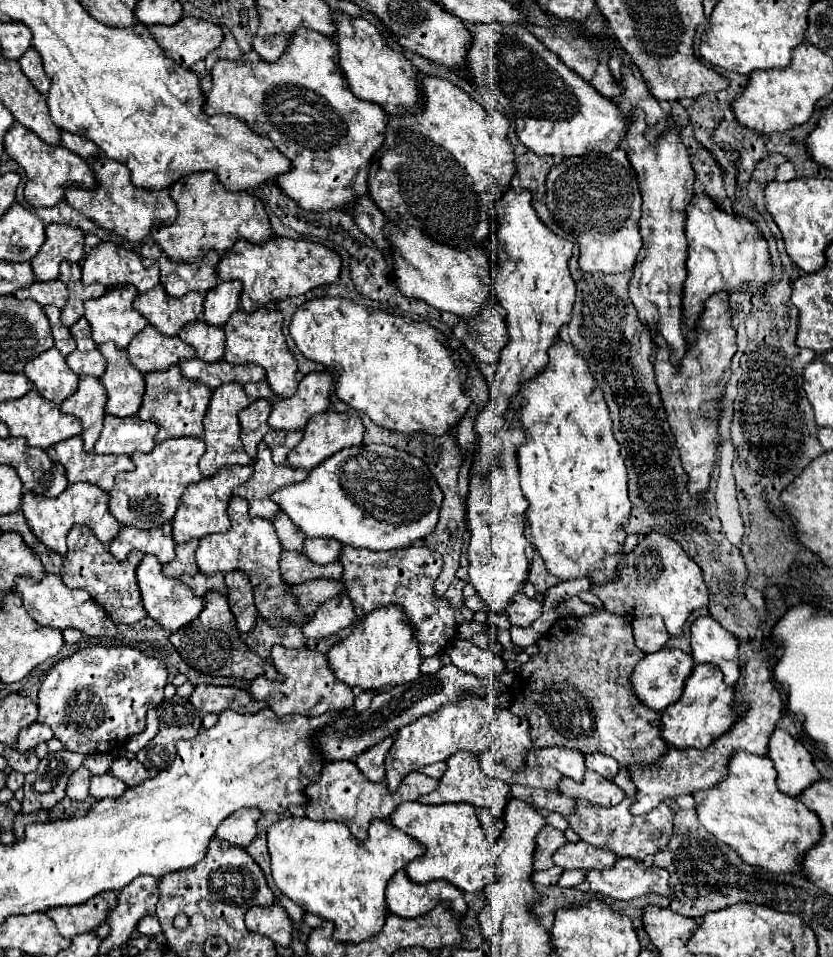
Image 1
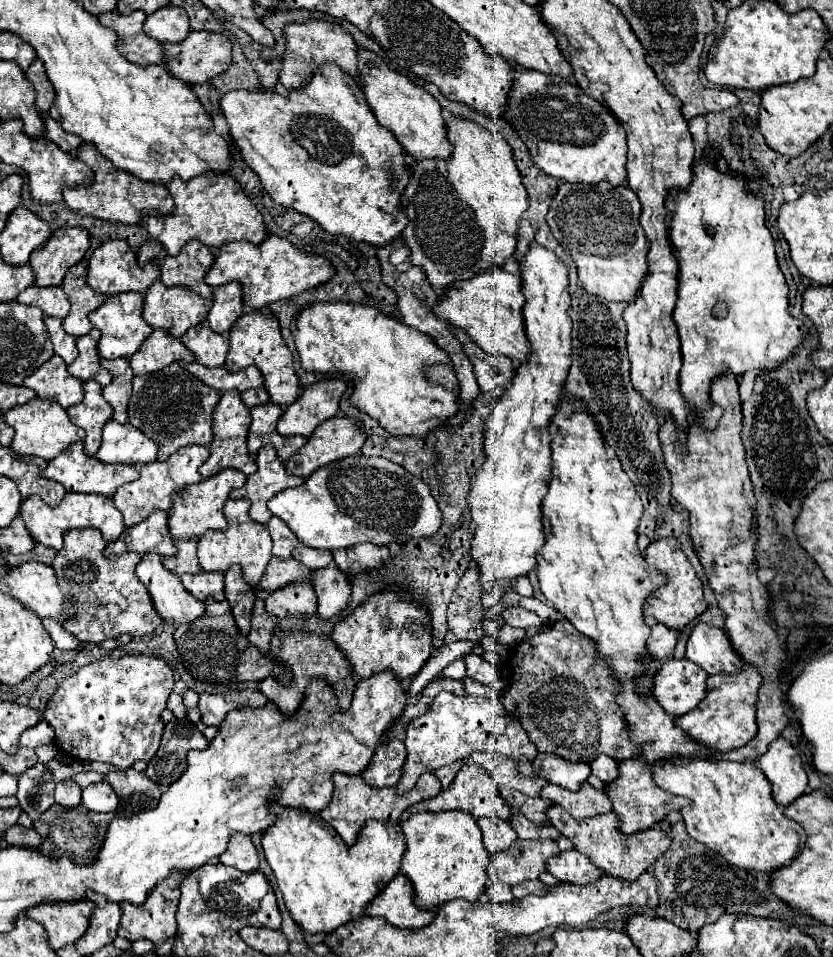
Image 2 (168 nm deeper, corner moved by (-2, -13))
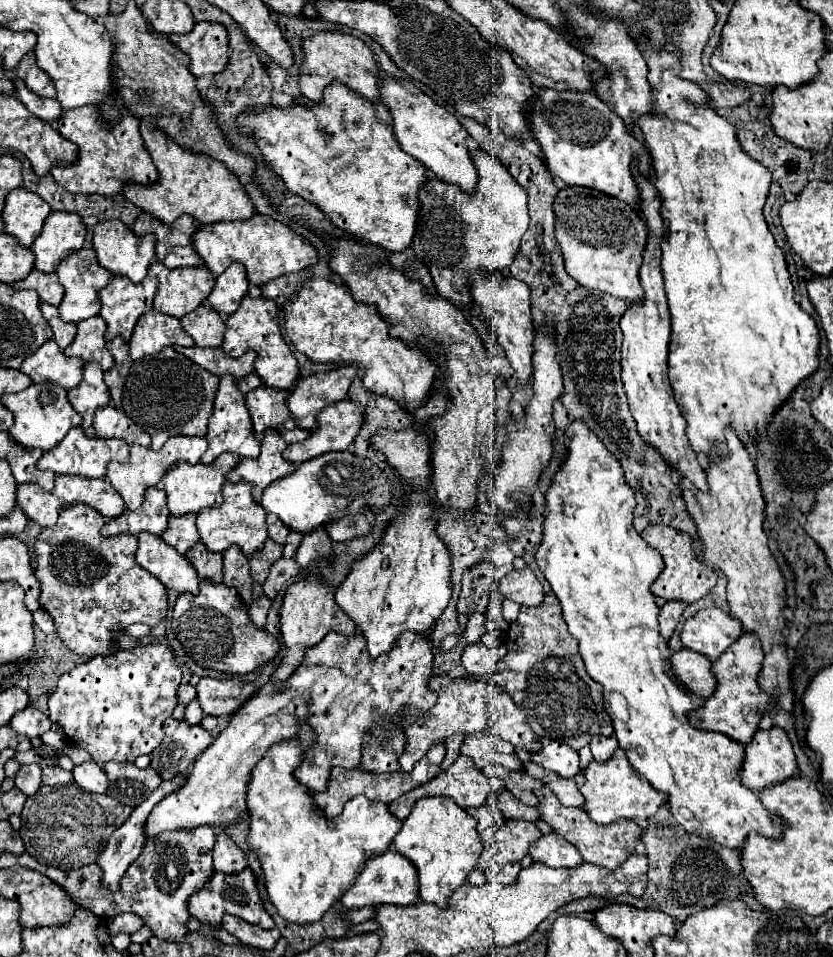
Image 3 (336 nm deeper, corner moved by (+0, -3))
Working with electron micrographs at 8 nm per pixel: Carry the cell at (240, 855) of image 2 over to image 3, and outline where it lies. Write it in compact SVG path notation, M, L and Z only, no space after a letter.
M225 832L217 834L213 848L213 866L223 874L235 874L237 870L243 870L247 866L245 852Z

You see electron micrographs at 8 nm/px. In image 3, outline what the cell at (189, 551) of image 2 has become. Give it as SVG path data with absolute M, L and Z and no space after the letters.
M185 514L183 518L169 516L169 530L161 534L163 542L173 546L179 554L185 554L197 540L199 532L195 528L195 514Z

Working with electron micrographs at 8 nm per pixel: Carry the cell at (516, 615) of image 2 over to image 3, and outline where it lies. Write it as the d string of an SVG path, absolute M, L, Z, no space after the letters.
M531 568L525 570L511 570L507 576L503 576L499 580L499 592L507 598L513 600L521 606L529 606L535 608L543 602L543 586L539 584L539 580L533 576Z

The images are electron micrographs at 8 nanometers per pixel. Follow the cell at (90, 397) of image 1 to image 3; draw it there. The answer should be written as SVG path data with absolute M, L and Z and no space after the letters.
M85 364L85 370L83 370L83 380L79 386L75 386L73 390L67 392L69 396L69 402L73 404L73 408L81 414L83 418L83 430L87 434L87 438L95 436L95 430L93 430L93 418L95 418L95 412L103 406L109 404L109 390L103 382L103 370L95 364Z

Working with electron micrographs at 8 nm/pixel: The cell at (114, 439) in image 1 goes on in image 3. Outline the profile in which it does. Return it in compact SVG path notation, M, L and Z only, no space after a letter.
M113 406L99 408L93 426L99 438L121 438L127 444L151 446L151 436L143 428L139 428L127 414L123 414L123 410L117 410Z

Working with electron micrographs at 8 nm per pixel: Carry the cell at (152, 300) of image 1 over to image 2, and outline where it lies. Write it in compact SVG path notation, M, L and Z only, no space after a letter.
M157 280L145 292L143 310L149 326L163 328L171 336L181 338L183 332L205 322L211 310L211 298L197 296L197 292L185 288L165 288L165 284Z

